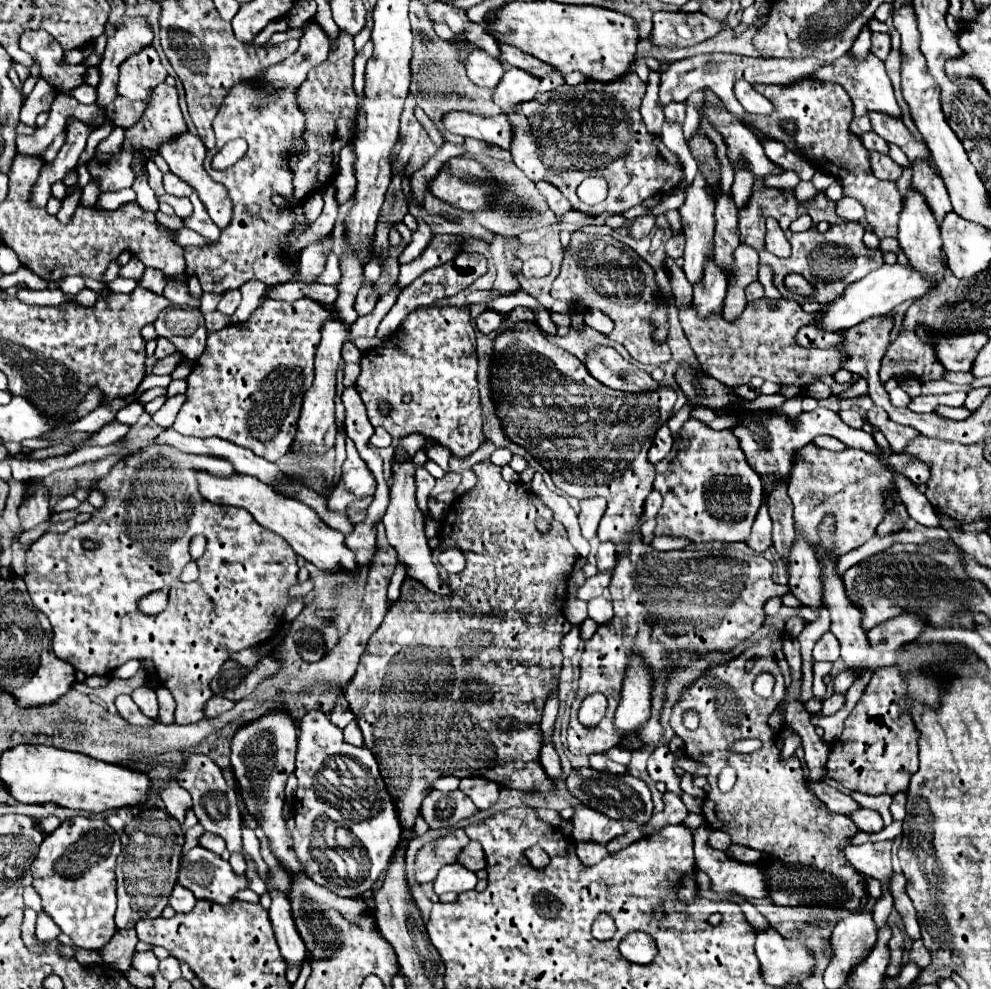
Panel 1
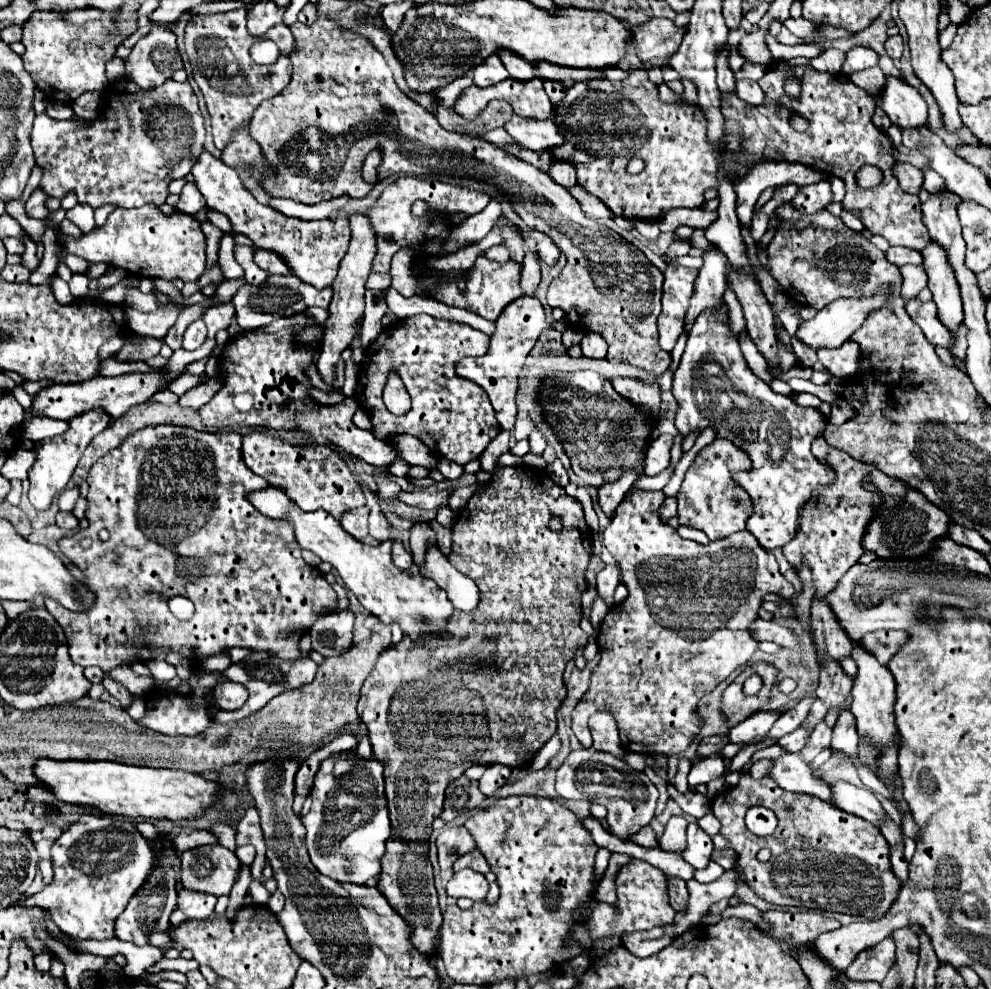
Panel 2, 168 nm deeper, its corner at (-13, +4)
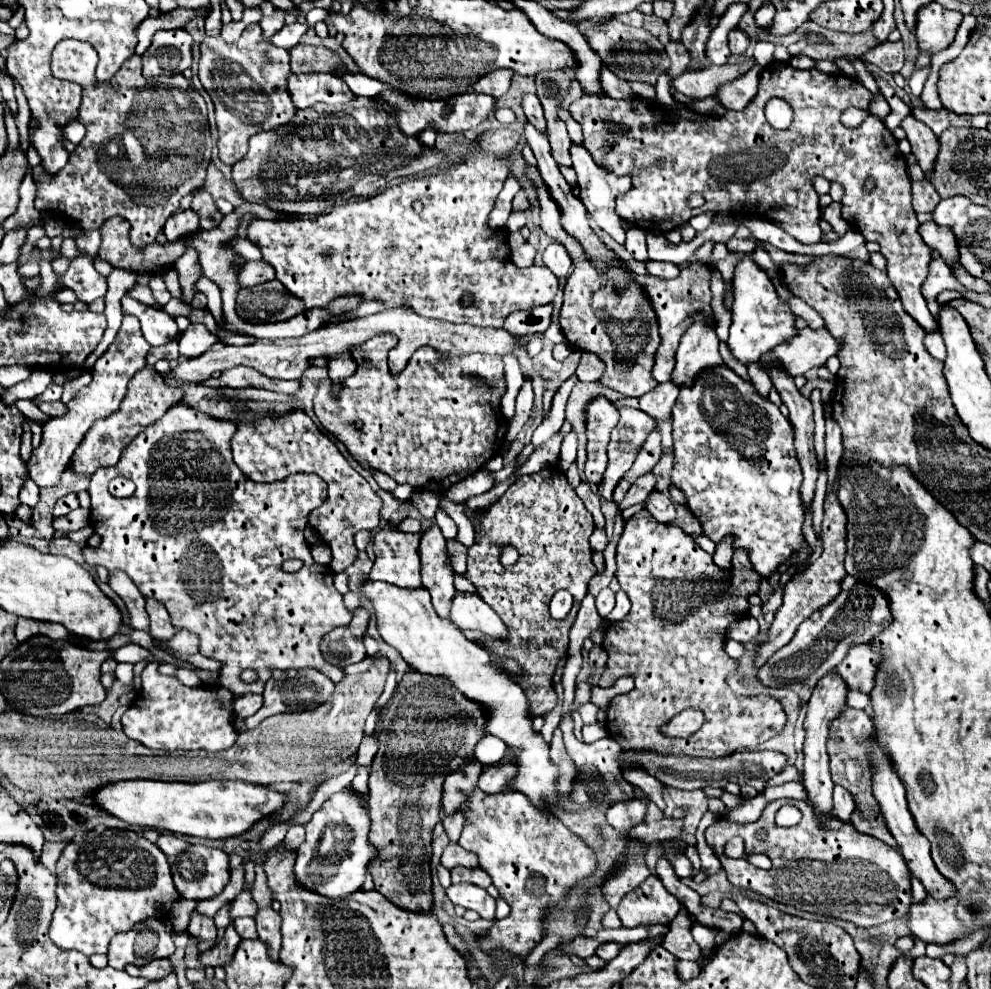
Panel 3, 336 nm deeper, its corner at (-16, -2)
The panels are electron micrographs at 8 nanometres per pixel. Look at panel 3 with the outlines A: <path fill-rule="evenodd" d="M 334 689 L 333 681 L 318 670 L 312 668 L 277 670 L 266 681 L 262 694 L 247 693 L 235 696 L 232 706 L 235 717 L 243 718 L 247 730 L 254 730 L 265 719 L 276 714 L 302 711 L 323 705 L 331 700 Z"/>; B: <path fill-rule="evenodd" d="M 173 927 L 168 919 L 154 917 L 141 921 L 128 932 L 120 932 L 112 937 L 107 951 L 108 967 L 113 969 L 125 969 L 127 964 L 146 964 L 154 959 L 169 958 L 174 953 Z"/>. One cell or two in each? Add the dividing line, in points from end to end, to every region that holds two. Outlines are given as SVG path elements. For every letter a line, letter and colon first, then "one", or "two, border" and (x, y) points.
A: two, border (262, 694), (262, 704), (250, 716), (243, 718)
B: one

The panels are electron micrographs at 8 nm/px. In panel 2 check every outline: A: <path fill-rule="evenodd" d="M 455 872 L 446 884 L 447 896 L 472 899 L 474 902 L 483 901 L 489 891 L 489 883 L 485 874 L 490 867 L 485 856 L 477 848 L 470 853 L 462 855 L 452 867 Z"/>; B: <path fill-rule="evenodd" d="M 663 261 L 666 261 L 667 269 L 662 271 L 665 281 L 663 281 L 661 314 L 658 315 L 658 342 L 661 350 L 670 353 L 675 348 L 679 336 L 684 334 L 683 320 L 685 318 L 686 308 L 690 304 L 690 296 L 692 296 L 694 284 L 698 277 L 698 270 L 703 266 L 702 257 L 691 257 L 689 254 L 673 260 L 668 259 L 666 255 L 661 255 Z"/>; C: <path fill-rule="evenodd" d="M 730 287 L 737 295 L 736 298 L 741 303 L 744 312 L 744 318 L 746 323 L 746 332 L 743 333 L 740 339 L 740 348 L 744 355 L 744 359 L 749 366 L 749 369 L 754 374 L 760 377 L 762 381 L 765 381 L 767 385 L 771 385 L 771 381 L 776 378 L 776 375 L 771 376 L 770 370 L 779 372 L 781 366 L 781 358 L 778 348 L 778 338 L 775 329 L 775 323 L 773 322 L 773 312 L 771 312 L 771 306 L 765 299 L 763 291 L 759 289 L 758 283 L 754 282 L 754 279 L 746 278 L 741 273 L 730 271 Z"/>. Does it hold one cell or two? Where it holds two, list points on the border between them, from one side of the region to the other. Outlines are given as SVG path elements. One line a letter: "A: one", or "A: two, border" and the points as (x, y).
A: two, border (455, 872), (462, 868), (472, 868), (483, 876)
B: two, border (668, 264), (676, 262), (682, 266), (698, 269)
C: two, border (746, 331), (757, 350), (770, 369)

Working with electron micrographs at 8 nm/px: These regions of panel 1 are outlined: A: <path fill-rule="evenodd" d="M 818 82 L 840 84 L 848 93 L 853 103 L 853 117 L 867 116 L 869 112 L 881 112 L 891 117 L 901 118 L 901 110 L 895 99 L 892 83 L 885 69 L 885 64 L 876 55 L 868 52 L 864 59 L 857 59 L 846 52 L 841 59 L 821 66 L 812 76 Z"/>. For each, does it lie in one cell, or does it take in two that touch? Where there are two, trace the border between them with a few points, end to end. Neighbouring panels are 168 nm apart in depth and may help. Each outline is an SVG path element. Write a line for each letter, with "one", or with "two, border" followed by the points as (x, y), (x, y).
A: one

